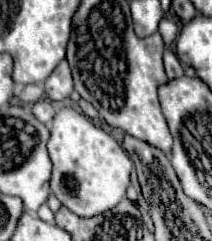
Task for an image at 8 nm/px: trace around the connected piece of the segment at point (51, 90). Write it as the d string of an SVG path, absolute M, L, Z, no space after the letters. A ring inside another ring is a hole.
M63 59L55 67L55 71L49 75L49 79L45 79L45 93L51 101L61 101L61 99L69 97L71 91L73 91L71 69L69 69L69 63Z

